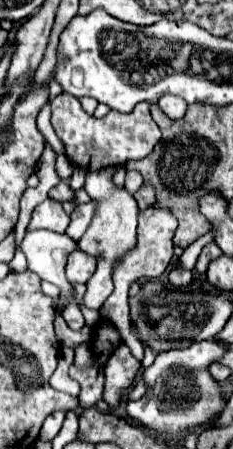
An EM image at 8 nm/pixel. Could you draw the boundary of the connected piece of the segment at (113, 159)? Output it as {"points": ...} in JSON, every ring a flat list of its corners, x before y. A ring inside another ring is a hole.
{"points":[[61,93,53,99,51,111,53,111,51,123,57,137,65,145,65,155,75,167,85,171,99,171,105,167,125,165,129,161,143,159,153,151,155,143,161,139,161,131,149,111,149,103,137,103,137,107,131,113,111,111,103,119,97,119,81,109,77,97]]}

